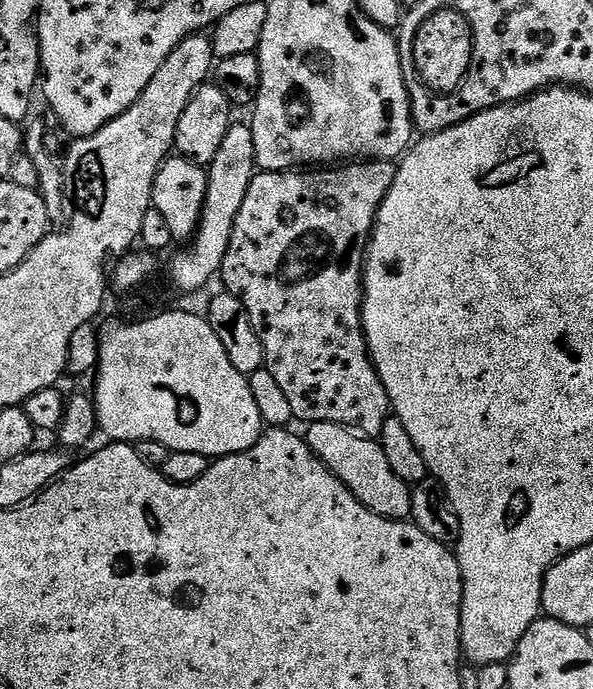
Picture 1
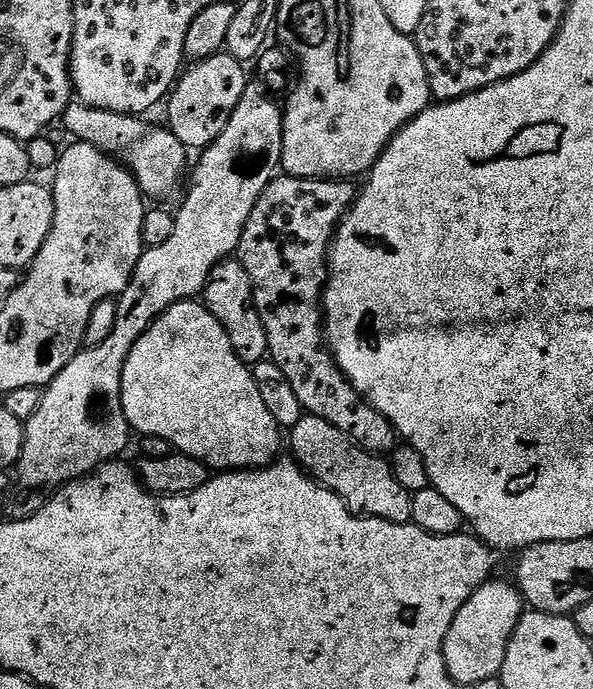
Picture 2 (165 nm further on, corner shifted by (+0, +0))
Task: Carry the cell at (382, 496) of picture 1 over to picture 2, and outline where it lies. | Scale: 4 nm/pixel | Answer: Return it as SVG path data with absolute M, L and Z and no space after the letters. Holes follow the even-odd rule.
M307 414L303 416L290 429L290 436L292 436L293 452L291 455L296 463L308 475L314 477L319 484L324 484L334 494L338 494L338 498L342 498L349 510L356 516L373 516L379 520L394 522L395 524L412 523L412 493L406 490L406 486L402 486L402 482L398 482L398 478L394 478L391 463L383 455L360 448L346 434L342 434L337 428L330 426L330 422L317 416Z

